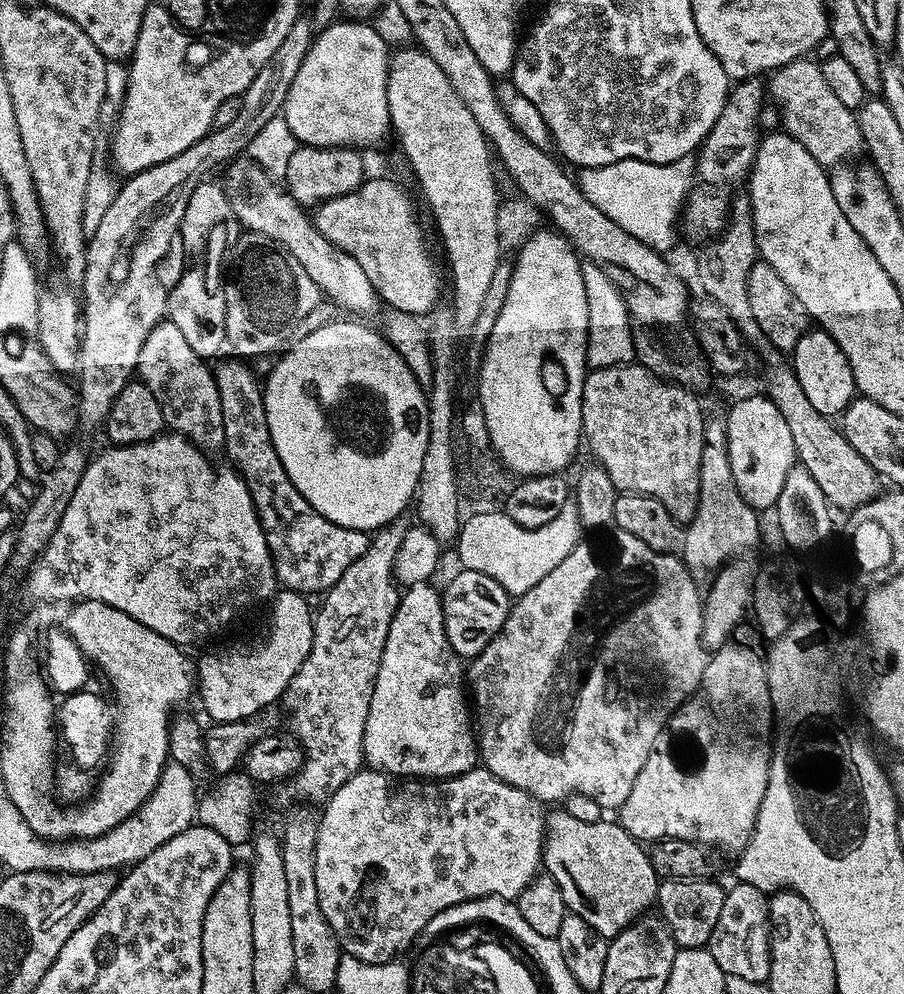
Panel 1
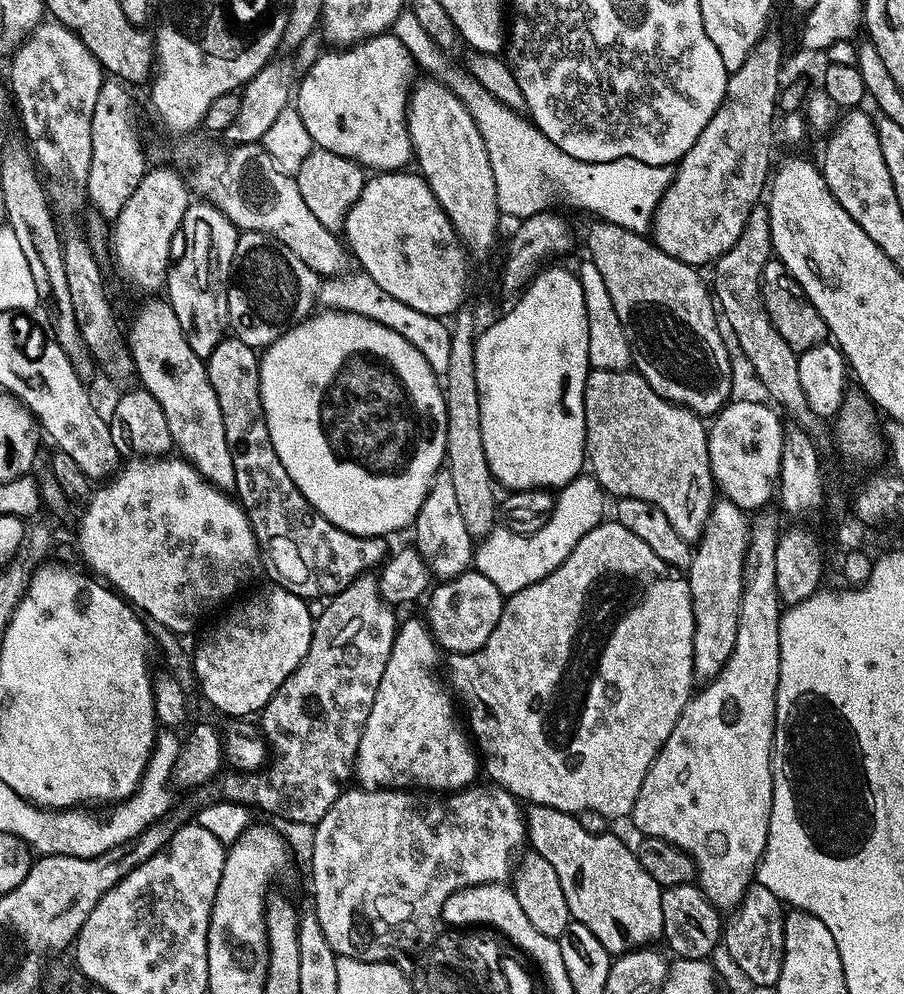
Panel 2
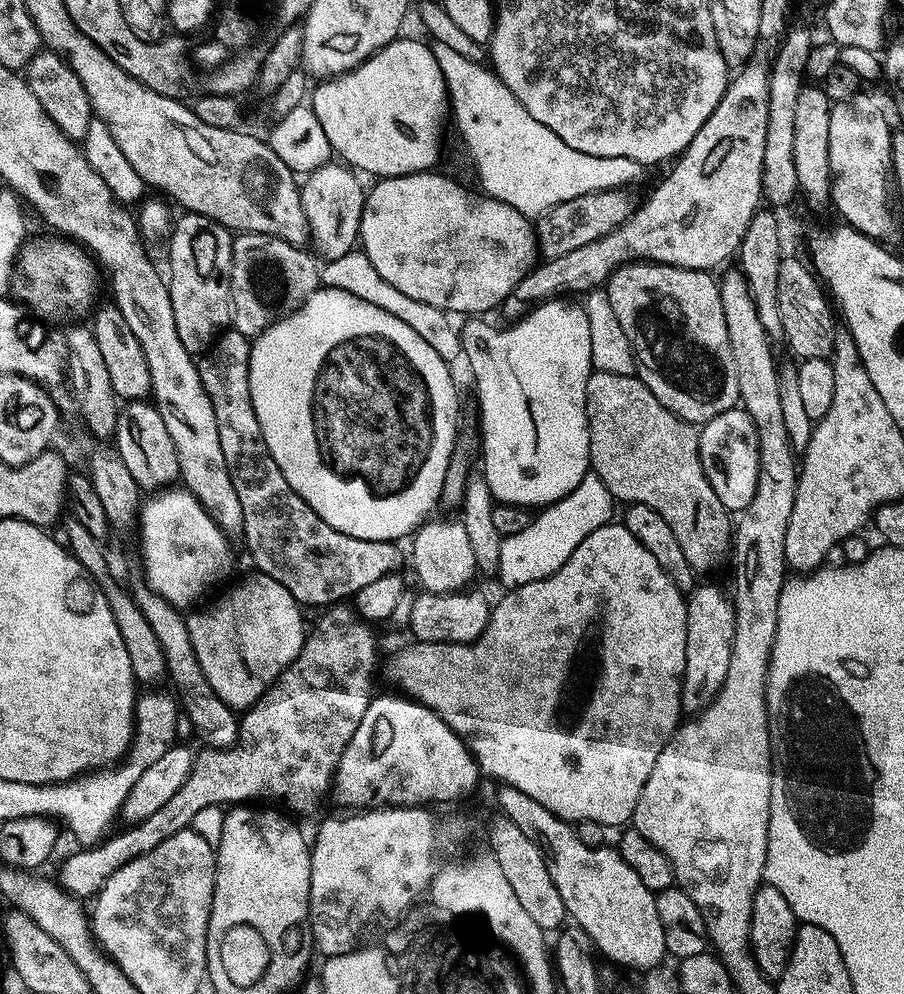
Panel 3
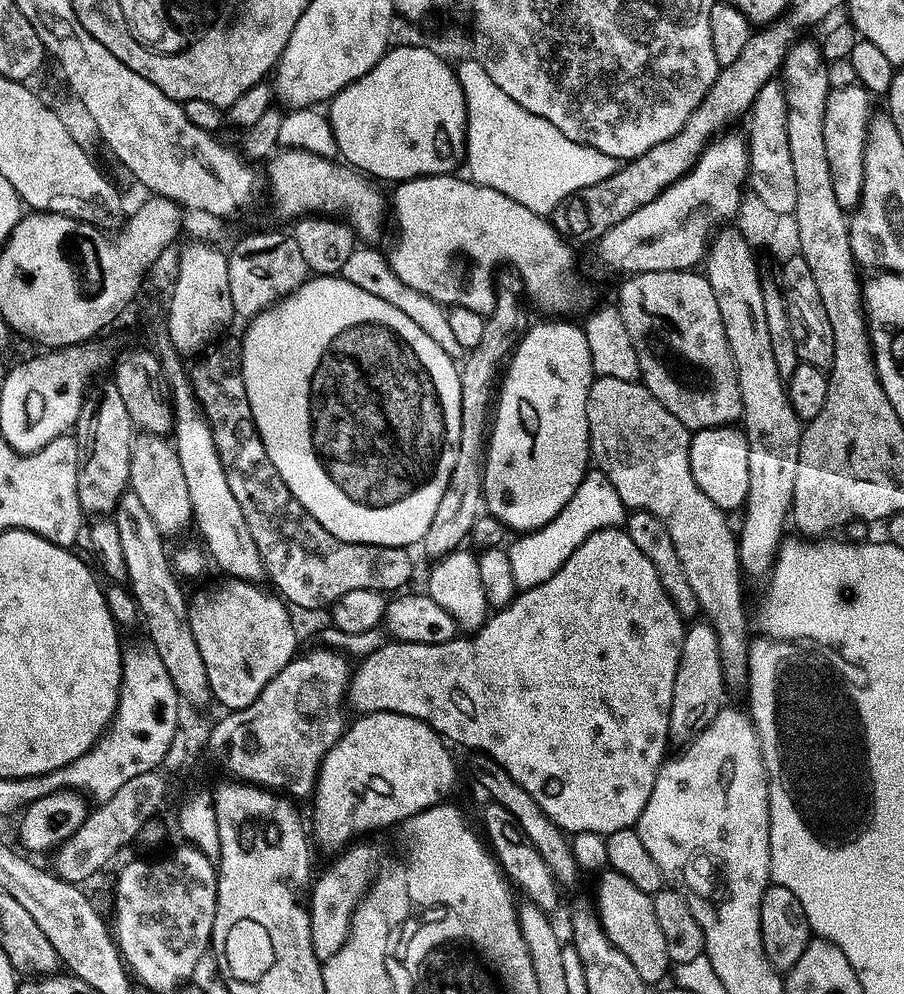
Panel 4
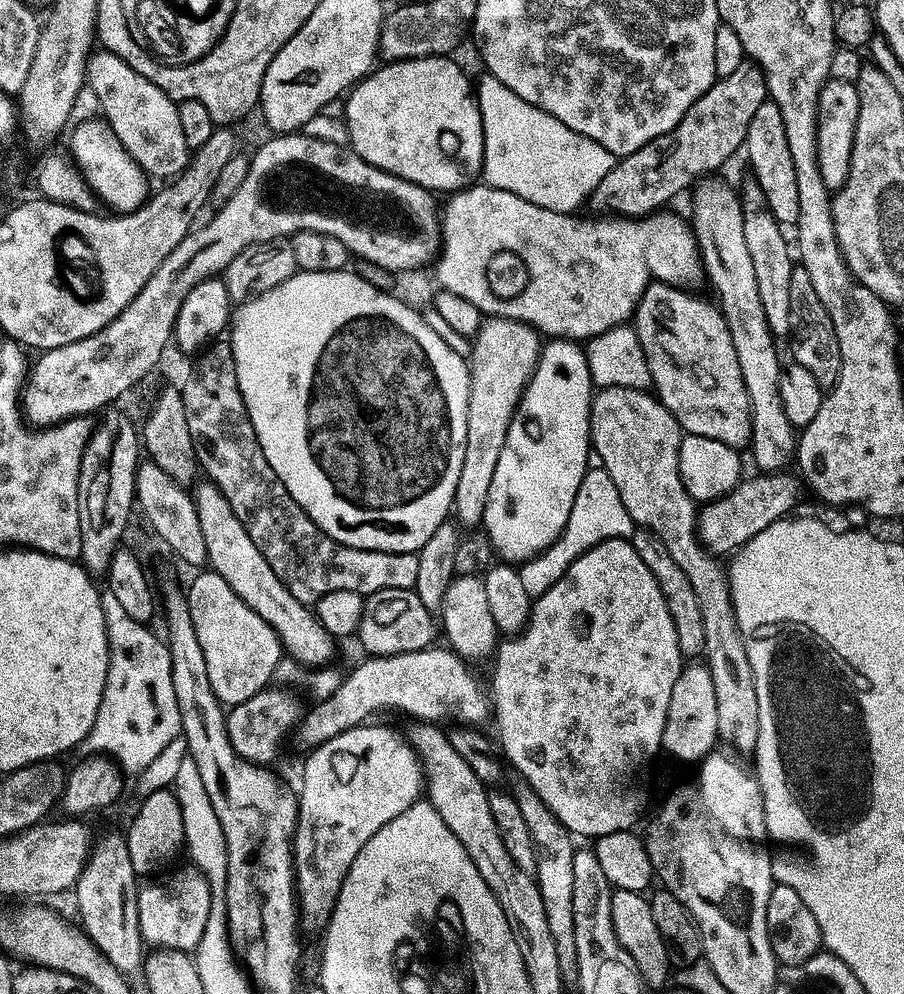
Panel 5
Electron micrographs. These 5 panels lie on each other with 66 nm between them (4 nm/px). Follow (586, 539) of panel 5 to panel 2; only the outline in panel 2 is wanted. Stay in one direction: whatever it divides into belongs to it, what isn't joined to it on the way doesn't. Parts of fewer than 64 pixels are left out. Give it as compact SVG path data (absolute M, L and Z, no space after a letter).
M591 479L573 480L559 493L555 501L555 511L545 519L543 527L528 536L512 533L505 526L496 526L488 536L479 541L475 549L475 571L490 578L490 582L498 586L498 590L505 598L516 596L522 590L542 582L568 561L578 542L582 542L588 531L596 527L598 520L597 517L592 517L592 504L588 499L595 497L597 492L591 486Z

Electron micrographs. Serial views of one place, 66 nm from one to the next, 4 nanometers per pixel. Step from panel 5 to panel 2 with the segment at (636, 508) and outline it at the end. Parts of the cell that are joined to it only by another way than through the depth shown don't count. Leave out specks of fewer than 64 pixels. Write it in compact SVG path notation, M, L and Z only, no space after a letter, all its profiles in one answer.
M627 370L622 372L593 371L588 377L588 385L586 386L586 394L582 398L586 406L586 422L588 423L588 450L587 459L590 461L590 468L593 468L595 479L600 481L600 487L604 492L608 491L615 498L638 498L650 502L654 506L658 506L666 514L666 518L670 518L670 522L674 522L674 526L679 528L681 537L693 538L701 535L702 529L708 522L708 514L710 505L713 503L714 497L712 492L704 483L710 480L710 432L706 427L705 421L697 416L691 408L685 408L663 396L659 396L650 388L646 382L646 378L640 376L635 370Z

